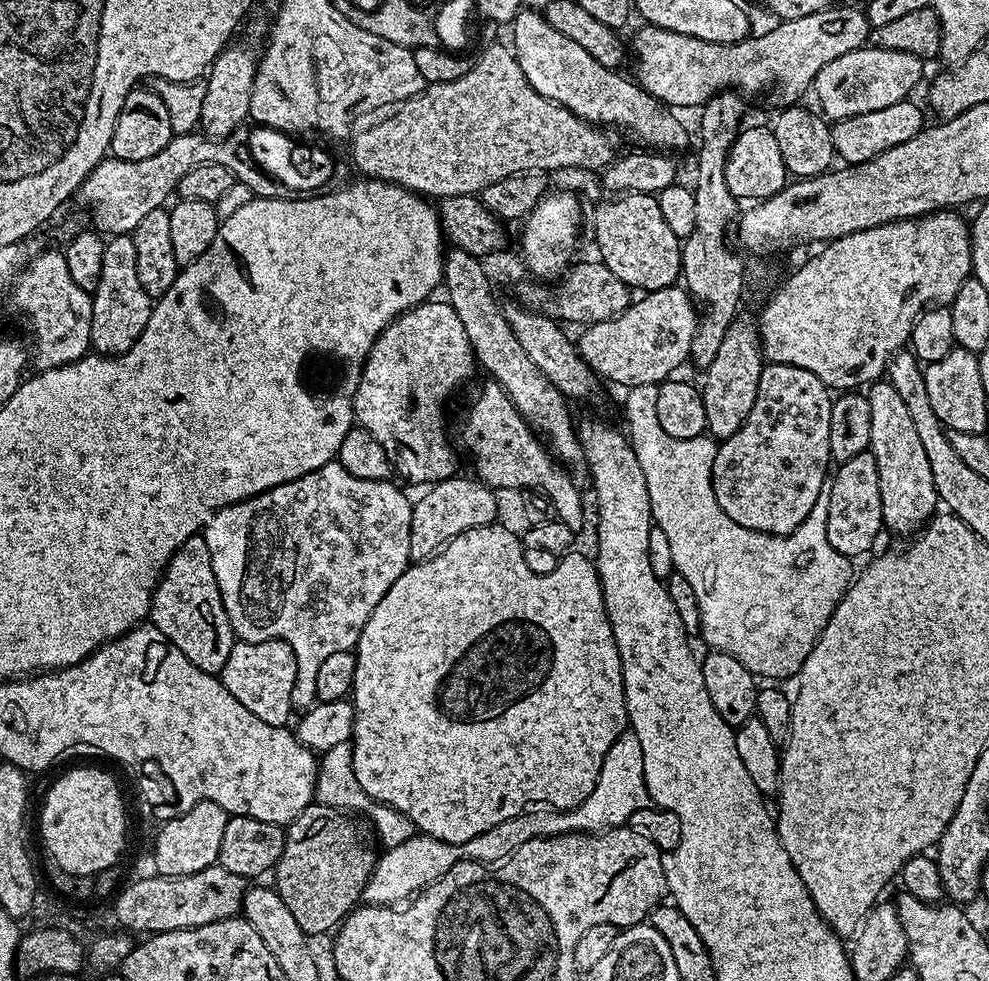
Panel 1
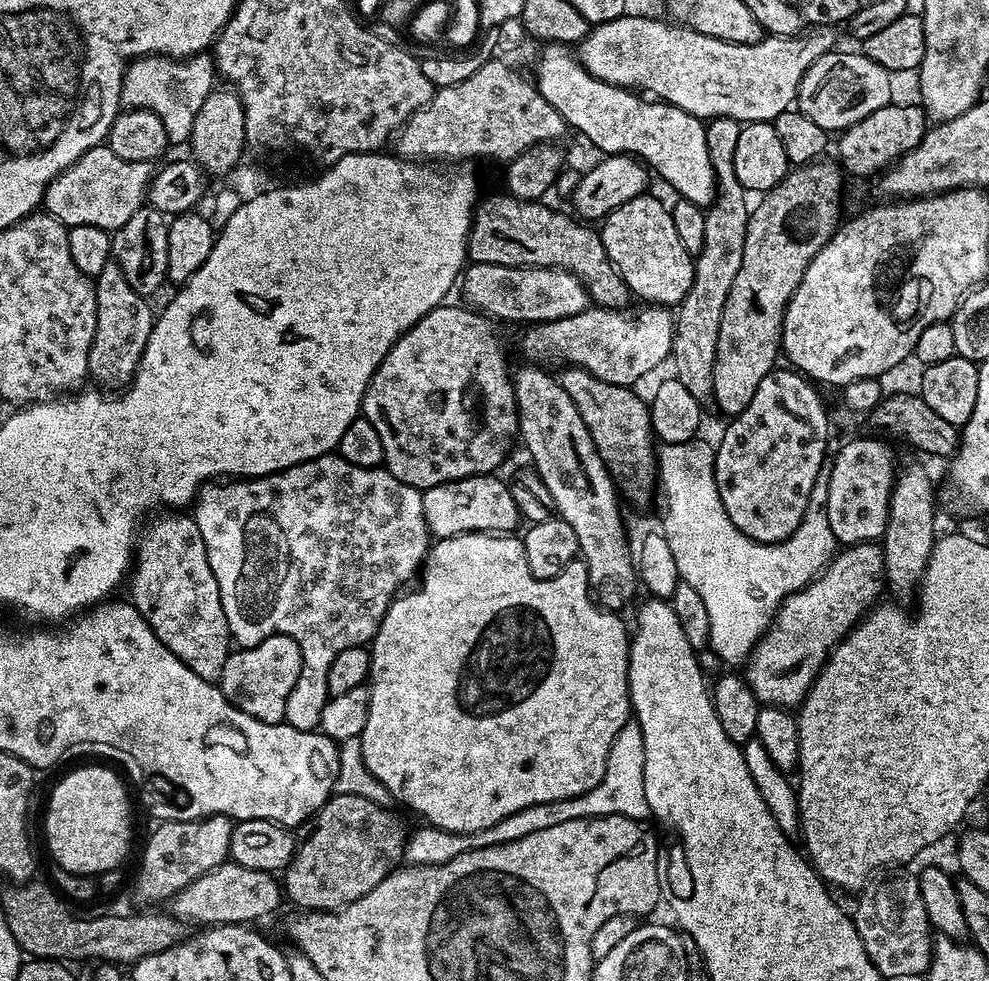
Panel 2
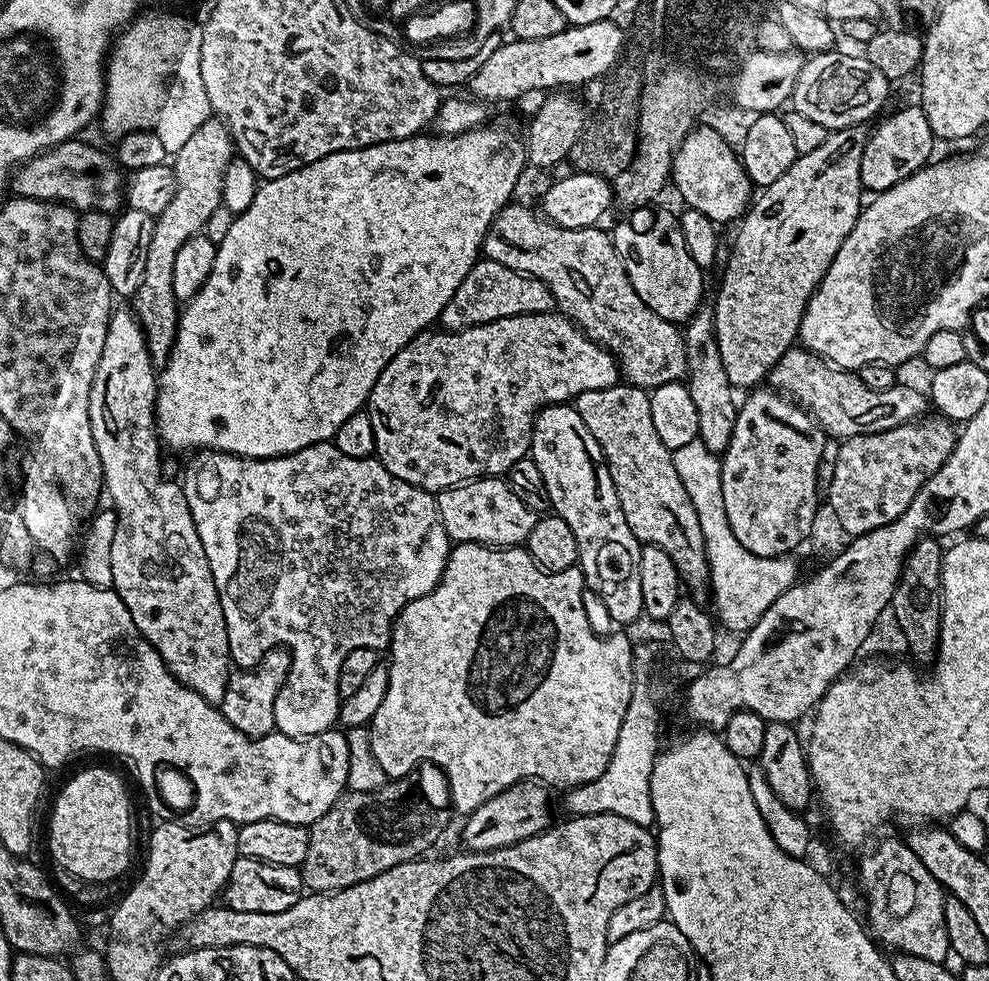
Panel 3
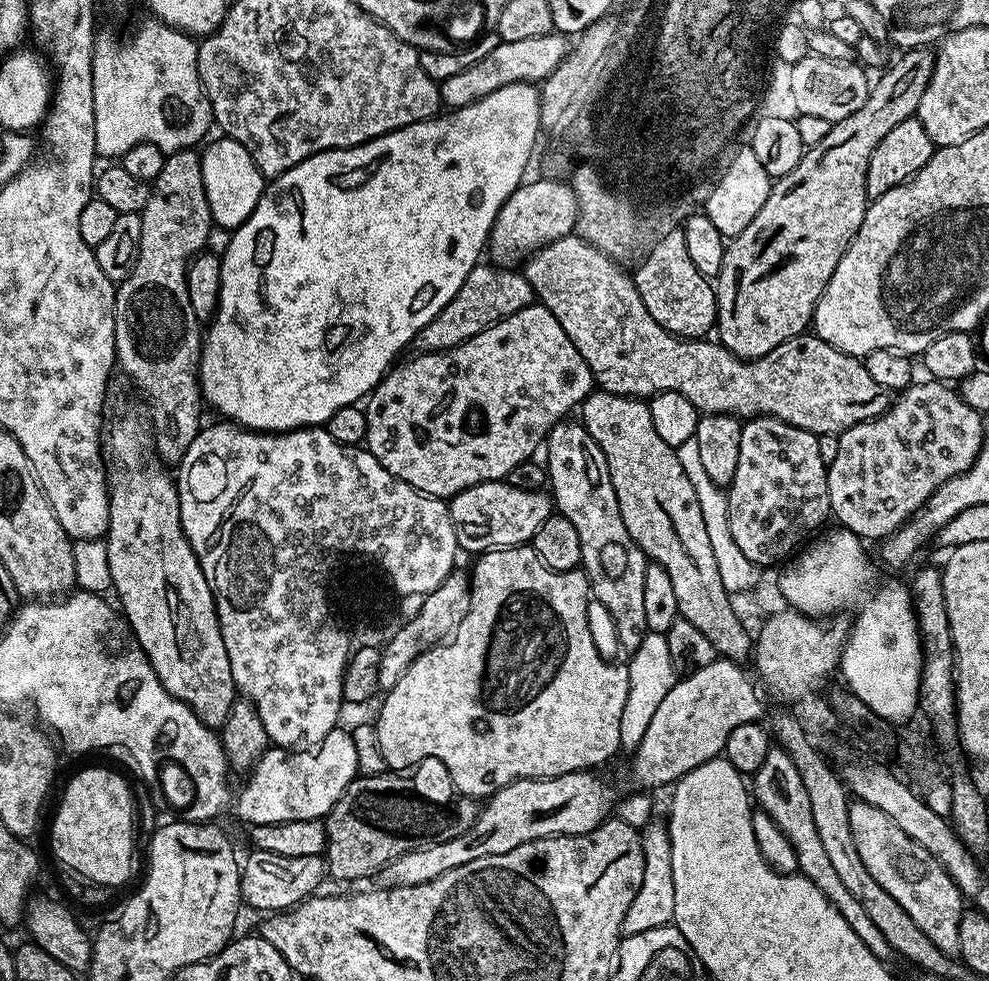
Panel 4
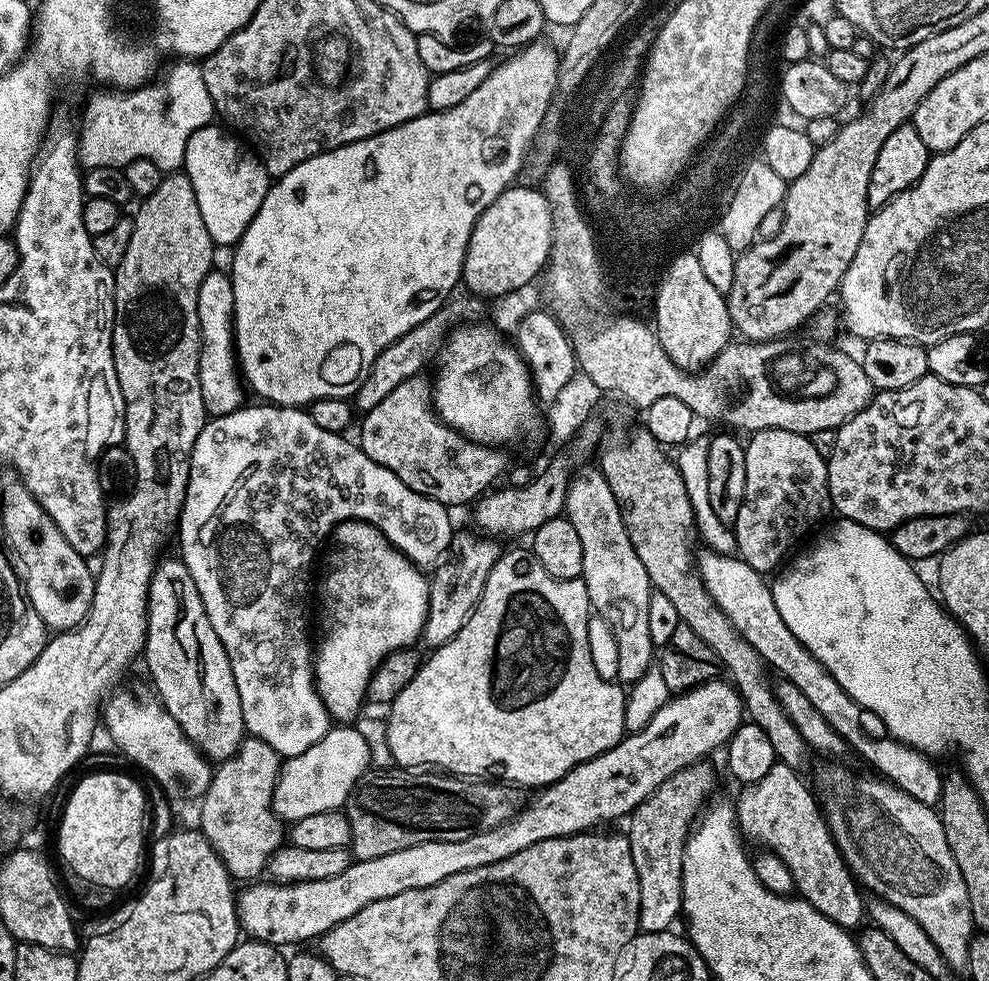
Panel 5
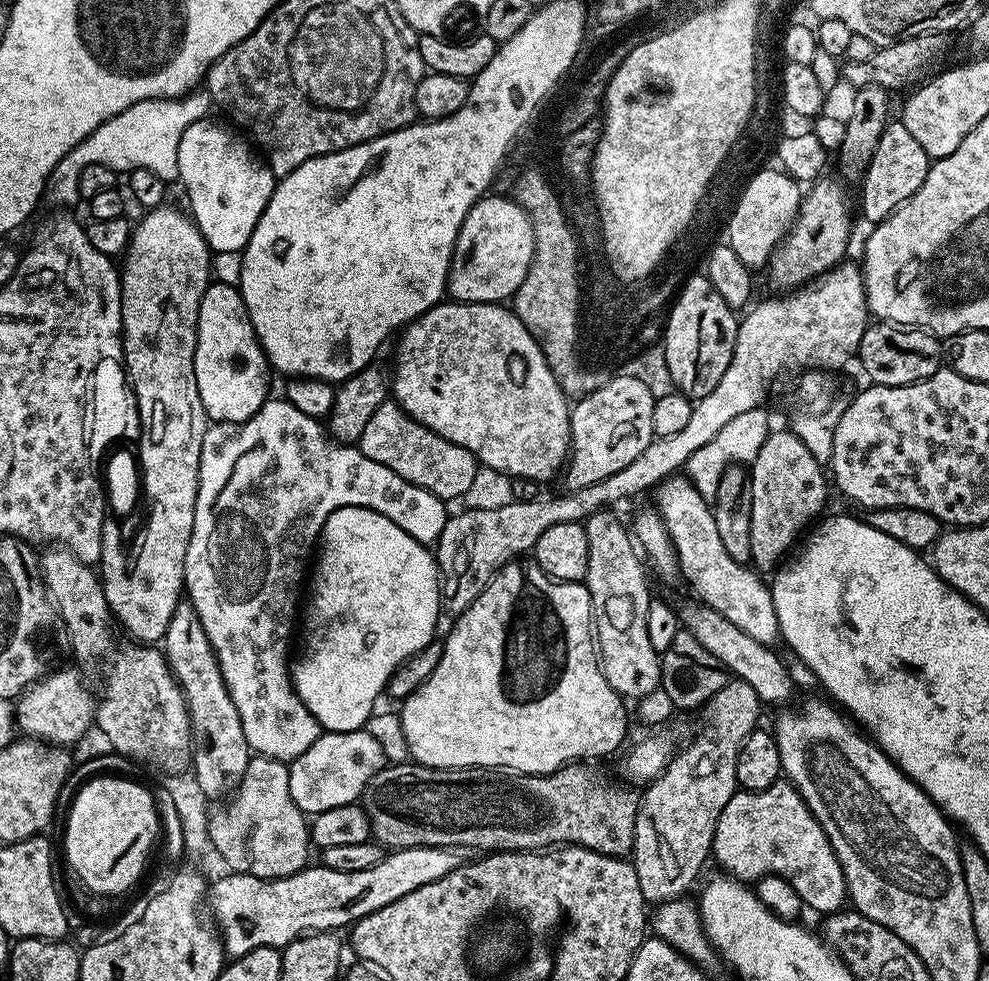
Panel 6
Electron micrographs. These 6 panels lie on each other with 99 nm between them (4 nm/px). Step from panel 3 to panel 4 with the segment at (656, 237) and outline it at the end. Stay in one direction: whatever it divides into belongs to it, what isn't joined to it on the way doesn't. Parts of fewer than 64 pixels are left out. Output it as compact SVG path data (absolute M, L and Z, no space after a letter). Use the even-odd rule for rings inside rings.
M683 231L667 235L658 248L642 263L635 265L636 289L650 310L650 318L667 332L685 338L704 338L713 331L716 323L716 289L713 281L690 262L686 254L686 238Z

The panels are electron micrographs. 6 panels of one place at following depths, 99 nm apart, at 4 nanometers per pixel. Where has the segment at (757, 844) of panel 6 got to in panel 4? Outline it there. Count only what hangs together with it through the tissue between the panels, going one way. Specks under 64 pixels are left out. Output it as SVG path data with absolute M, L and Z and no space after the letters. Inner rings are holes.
M773 746L766 754L766 759L762 761L762 766L758 766L758 770L751 777L750 788L758 808L773 819L778 830L786 836L790 846L797 852L799 875L810 878L810 882L814 882L814 886L818 886L818 890L826 894L826 898L835 906L838 914L846 918L850 930L854 930L854 934L858 934L858 938L866 942L866 950L870 950L870 954L874 954L879 960L891 961L894 953L890 944L886 942L885 935L874 926L873 919L866 914L861 903L845 887L845 883L834 870L825 847L822 846L821 837L818 835L817 827L814 826L814 814L810 811L810 797L806 795L806 786L802 786L802 777L798 775L798 769L794 766L790 754L779 746Z

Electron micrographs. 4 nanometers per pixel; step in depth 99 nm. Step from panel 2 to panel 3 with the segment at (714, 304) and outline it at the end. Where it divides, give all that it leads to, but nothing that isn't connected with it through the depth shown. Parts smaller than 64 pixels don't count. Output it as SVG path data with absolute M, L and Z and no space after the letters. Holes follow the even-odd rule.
M708 306L701 307L700 311L695 312L692 319L687 321L683 333L688 363L686 383L690 390L690 399L694 401L694 406L698 409L698 439L711 452L722 454L730 442L730 434L734 434L738 396L730 378L726 378L726 370L722 366L722 354L718 354L713 309Z

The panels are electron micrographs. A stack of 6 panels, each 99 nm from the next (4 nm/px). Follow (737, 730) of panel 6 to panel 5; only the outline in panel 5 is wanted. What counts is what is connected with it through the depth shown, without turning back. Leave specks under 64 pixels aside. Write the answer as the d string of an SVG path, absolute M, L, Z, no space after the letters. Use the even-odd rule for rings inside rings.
M705 758L692 764L688 768L678 770L650 798L646 798L631 812L628 818L630 822L626 829L628 841L630 842L631 854L634 859L634 868L638 870L639 880L639 929L643 932L669 931L676 916L679 917L683 904L682 878L684 877L685 846L691 835L695 820L699 817L702 809L709 803L712 791L716 788L716 768L711 759Z

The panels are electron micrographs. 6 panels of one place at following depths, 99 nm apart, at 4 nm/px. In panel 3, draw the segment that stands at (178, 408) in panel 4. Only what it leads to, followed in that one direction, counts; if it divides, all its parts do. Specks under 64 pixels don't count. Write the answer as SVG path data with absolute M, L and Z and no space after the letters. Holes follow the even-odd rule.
M209 118L198 126L198 130L186 141L182 150L174 153L174 167L176 169L176 189L174 198L170 198L170 204L166 210L162 210L160 216L155 217L154 238L150 238L150 251L146 254L146 270L142 273L142 282L138 290L130 297L130 307L136 313L136 320L140 323L140 329L144 331L144 341L148 347L148 353L152 356L152 363L163 366L176 341L176 327L180 324L181 305L174 294L174 254L191 236L201 235L205 231L205 224L210 214L222 204L222 178L234 159L234 145L232 135L227 126L219 118Z

